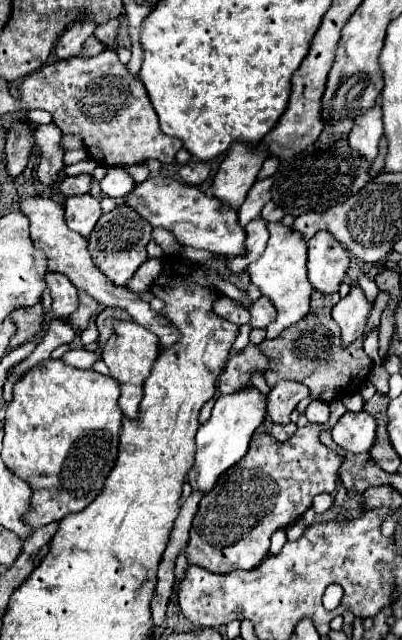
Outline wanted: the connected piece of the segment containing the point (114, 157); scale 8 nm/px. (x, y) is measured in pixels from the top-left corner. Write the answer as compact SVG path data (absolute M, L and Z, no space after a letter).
M102 51L96 57L70 57L66 61L50 63L34 73L30 73L24 83L20 85L22 95L22 109L42 109L52 115L52 123L62 133L78 133L84 137L84 145L88 155L106 167L128 167L142 163L144 159L158 159L162 163L172 163L178 149L182 149L182 143L174 137L168 137L162 133L158 125L158 115L152 109L152 103L148 99L146 89L142 87L142 81L138 77L132 77L128 69L118 61L116 51Z

